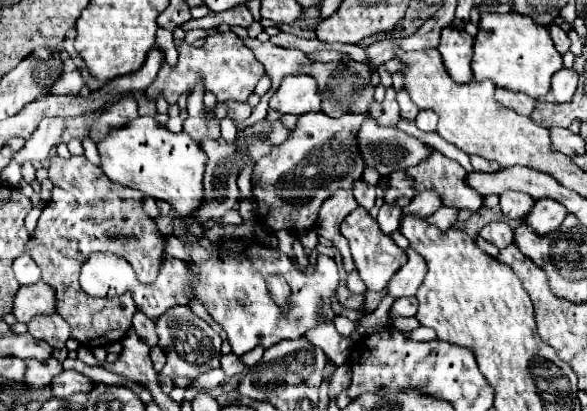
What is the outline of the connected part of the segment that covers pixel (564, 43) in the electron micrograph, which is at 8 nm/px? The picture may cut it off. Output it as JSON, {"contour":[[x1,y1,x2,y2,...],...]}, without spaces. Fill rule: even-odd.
{"contour":[[551,25,551,27,549,27,549,33,551,33,551,39,553,39,553,43,555,43,555,49,557,49,561,55,567,53,569,47,571,47,569,35,567,35,559,25]]}

